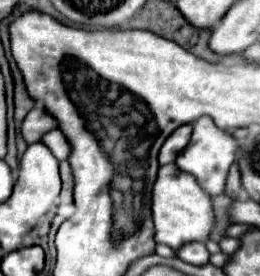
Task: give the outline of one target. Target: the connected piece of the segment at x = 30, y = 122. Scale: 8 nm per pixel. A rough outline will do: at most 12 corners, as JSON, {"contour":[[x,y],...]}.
{"contour":[[41,104],[25,116],[21,132],[33,144],[59,128]]}

